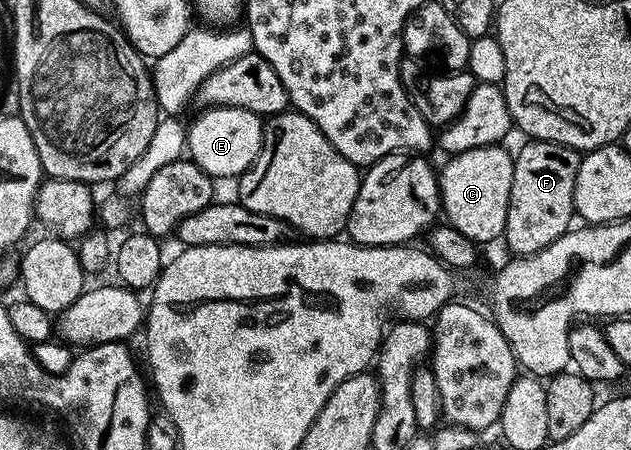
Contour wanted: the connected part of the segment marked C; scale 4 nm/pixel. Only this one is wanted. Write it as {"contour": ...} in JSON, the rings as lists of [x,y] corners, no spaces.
{"contour":[[[502,144],[482,145],[476,149],[466,149],[463,153],[456,153],[448,156],[447,166],[437,173],[439,192],[441,194],[442,212],[447,212],[451,225],[460,233],[460,238],[476,243],[482,241],[495,241],[504,236],[507,228],[507,208],[509,207],[509,195],[513,183],[513,167],[515,158],[509,152],[503,150]]]}

